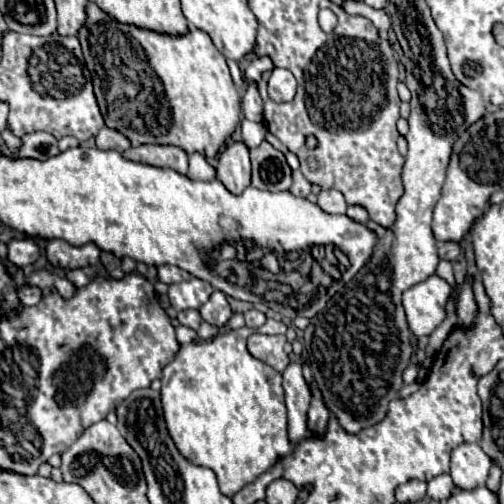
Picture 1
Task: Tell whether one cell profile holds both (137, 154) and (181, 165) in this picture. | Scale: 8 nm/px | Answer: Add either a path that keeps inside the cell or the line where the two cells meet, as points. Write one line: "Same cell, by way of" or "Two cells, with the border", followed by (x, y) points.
Same cell, by way of (159, 162)

